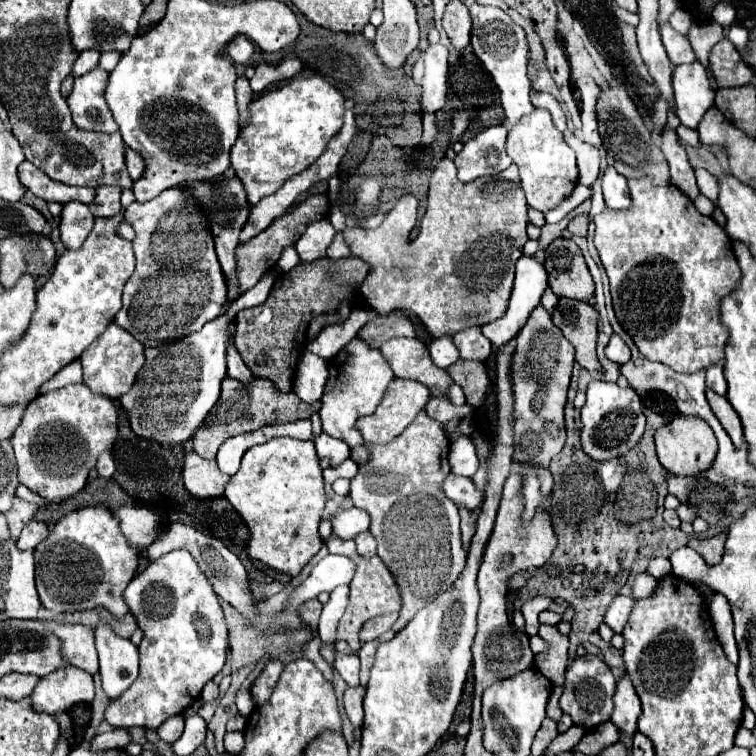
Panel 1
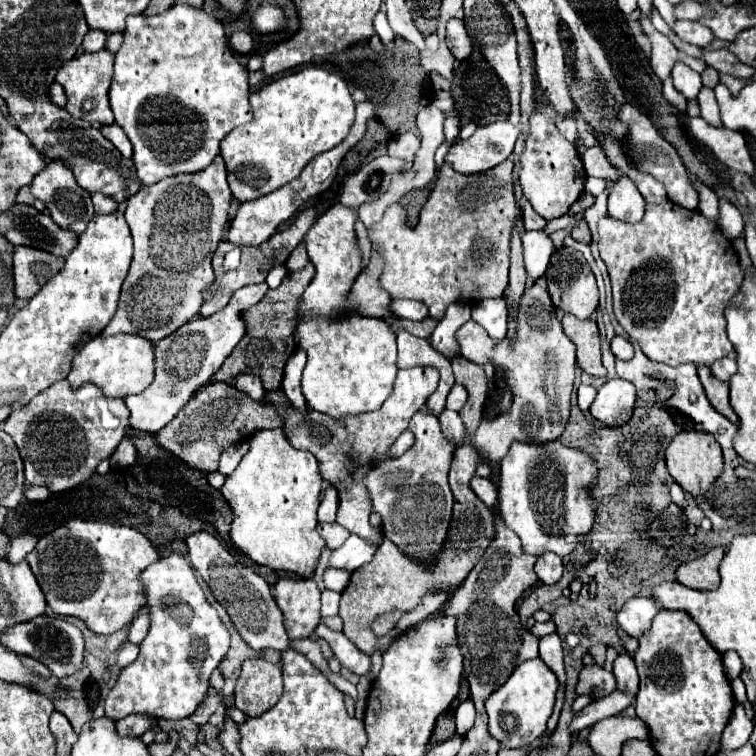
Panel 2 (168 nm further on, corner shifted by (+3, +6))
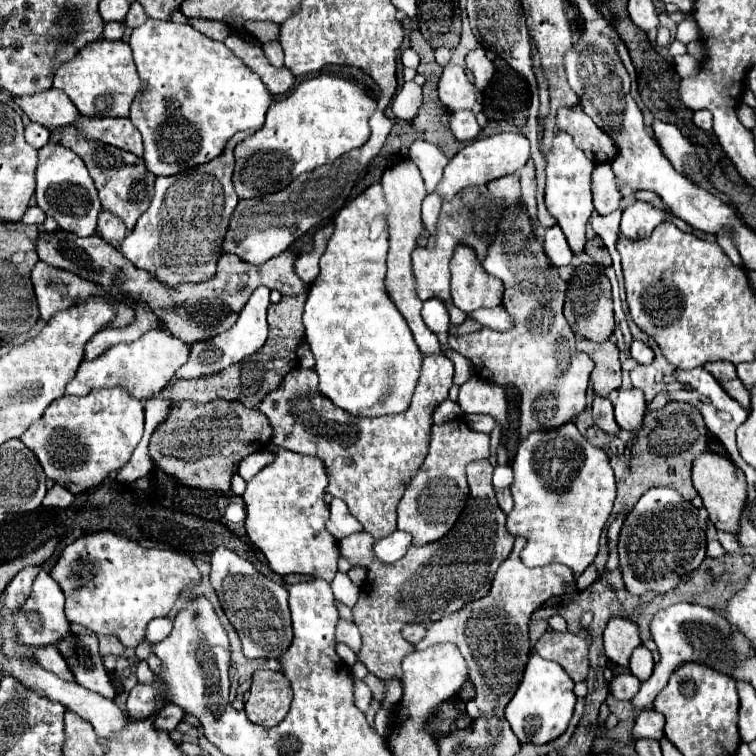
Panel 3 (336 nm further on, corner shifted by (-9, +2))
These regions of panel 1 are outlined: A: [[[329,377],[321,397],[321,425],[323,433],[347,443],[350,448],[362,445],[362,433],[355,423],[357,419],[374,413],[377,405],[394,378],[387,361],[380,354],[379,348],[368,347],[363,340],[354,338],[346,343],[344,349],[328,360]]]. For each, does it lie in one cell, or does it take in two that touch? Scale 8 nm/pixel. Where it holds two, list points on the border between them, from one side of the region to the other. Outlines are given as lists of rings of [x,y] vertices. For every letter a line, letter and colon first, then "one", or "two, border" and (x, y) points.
A: one

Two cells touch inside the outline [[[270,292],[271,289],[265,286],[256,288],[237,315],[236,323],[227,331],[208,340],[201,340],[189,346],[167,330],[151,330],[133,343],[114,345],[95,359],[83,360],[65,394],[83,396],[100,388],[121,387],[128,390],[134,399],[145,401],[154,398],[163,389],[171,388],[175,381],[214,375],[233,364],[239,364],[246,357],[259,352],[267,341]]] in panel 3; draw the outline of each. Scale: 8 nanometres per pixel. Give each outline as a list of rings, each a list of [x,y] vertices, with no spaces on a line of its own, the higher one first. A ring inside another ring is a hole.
[[[265,286],[256,288],[246,305],[244,305],[244,308],[242,308],[242,311],[240,311],[240,314],[237,315],[236,323],[230,329],[208,340],[192,343],[189,346],[188,360],[177,369],[167,388],[171,388],[175,381],[198,379],[214,375],[214,373],[220,373],[220,371],[224,371],[224,369],[233,364],[239,364],[240,361],[243,361],[253,353],[259,352],[267,341],[269,333],[267,310],[271,305],[270,292],[271,289]]]
[[[151,330],[133,343],[114,345],[95,359],[83,360],[65,394],[83,396],[100,388],[121,387],[128,390],[134,399],[145,401],[167,388],[174,373],[186,363],[188,357],[189,345],[186,342],[174,337],[167,330]]]

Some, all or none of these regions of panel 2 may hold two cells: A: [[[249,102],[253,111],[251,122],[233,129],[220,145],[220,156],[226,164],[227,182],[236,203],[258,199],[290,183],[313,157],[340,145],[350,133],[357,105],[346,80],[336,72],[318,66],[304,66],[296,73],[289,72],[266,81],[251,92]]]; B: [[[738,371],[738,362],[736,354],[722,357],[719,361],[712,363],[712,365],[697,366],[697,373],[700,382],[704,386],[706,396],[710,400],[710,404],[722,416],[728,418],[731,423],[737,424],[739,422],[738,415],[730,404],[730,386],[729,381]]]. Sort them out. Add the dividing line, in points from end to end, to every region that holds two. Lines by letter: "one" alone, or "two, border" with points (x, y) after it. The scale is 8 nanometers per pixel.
A: one
B: two, border (709, 365), (711, 372), (715, 376), (728, 382)

